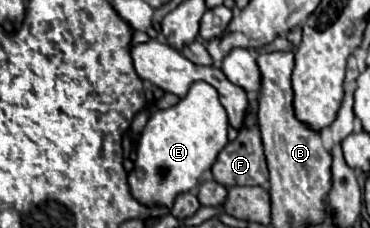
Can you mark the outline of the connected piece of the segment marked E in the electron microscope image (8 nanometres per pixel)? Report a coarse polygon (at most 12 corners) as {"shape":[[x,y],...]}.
{"shape":[[194,82],[154,110],[128,176],[134,198],[172,208],[226,142],[218,92]]}

